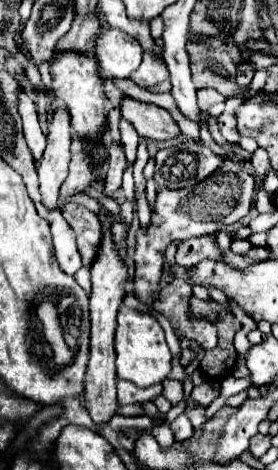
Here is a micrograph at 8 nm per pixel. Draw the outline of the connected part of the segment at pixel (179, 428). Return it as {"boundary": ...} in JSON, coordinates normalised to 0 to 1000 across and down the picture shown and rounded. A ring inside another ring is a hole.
{"boundary":[[[655,879],[640,891],[626,891],[626,896],[612,900],[612,913],[619,913],[633,938],[662,938],[662,934],[676,934],[676,930],[698,921],[698,909],[683,904],[669,879]]]}

